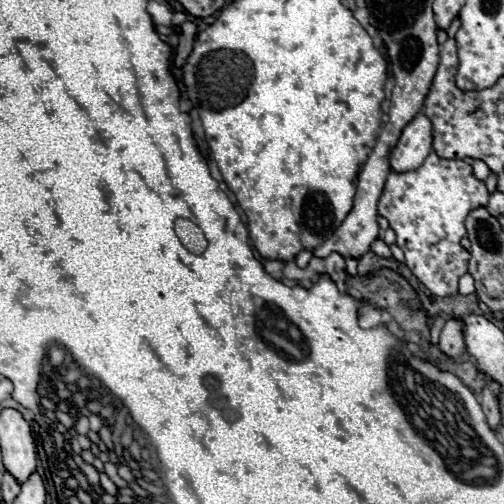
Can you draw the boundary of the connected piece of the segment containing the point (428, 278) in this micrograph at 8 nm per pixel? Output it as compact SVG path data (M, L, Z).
M430 152L428 158L424 160L424 164L422 164L420 168L408 170L408 172L394 172L394 170L392 170L392 172L388 174L384 192L382 192L380 202L378 202L378 214L382 214L382 216L390 222L390 228L396 232L396 244L402 248L402 252L404 252L404 262L406 262L406 266L412 270L412 274L414 274L432 294L436 294L436 296L452 296L452 294L458 292L458 278L460 278L462 274L466 274L466 270L468 270L468 260L470 260L470 252L460 244L460 240L466 236L464 220L466 220L468 212L472 212L472 210L476 210L476 208L480 208L480 206L486 206L486 204L488 204L488 198L490 198L490 192L488 192L486 184L472 174L472 166L470 166L468 162L464 162L464 160L444 160L444 158L440 158L436 152Z

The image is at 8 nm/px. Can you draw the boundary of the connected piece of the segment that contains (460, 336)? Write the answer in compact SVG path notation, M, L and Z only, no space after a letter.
M448 318L440 332L440 350L452 358L464 352L464 322L460 318Z

